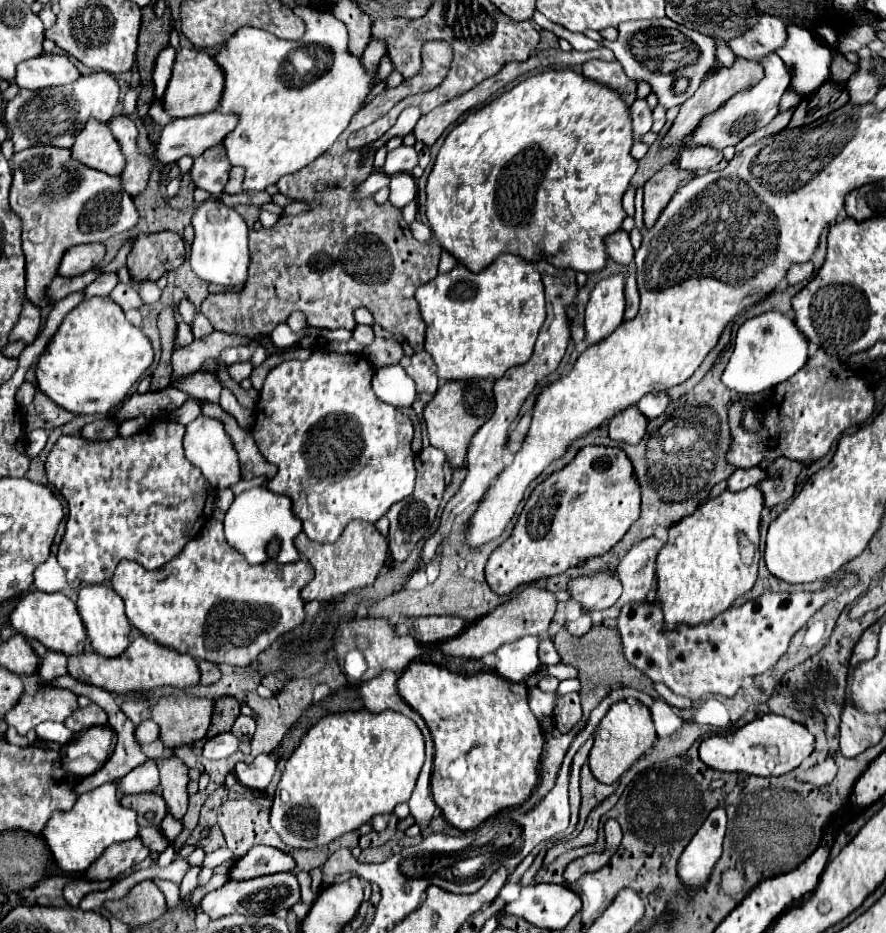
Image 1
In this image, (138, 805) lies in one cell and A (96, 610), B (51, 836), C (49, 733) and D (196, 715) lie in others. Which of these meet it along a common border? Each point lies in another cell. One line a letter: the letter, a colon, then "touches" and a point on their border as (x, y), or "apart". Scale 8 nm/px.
A: apart
B: touches (130, 809)
C: apart
D: apart

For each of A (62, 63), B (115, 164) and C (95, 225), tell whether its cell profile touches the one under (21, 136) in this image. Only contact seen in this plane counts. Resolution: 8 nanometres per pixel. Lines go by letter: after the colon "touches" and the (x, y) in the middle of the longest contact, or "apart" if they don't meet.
A: touches (50, 86)
B: touches (84, 126)
C: touches (42, 145)

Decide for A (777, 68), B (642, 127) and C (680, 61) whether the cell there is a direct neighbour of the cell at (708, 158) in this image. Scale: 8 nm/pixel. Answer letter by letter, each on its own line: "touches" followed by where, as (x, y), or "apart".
A: touches (698, 147)
B: apart
C: apart

